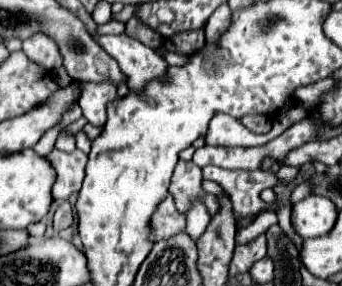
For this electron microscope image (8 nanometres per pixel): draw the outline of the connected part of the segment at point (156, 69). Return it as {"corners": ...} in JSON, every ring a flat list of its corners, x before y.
{"corners":[[123,33,93,35,93,41,119,63,121,71,127,75,127,87,131,93,143,91,145,83,153,79,161,79,161,83,169,81,165,75,165,69,169,67,167,61,137,39,131,39]]}

